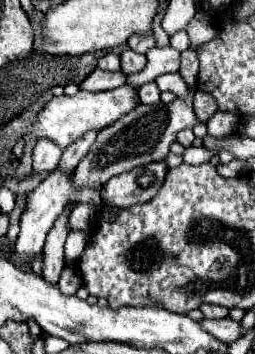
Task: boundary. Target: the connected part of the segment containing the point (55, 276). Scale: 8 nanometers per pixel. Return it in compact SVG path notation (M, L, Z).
M68 205L62 211L62 215L56 219L56 223L50 229L50 233L46 237L46 243L44 243L44 271L42 271L42 277L46 277L46 281L50 281L50 283L58 283L60 273L66 267L64 265L64 241L66 241L66 235L68 235L66 217L68 217L70 207L72 205Z

